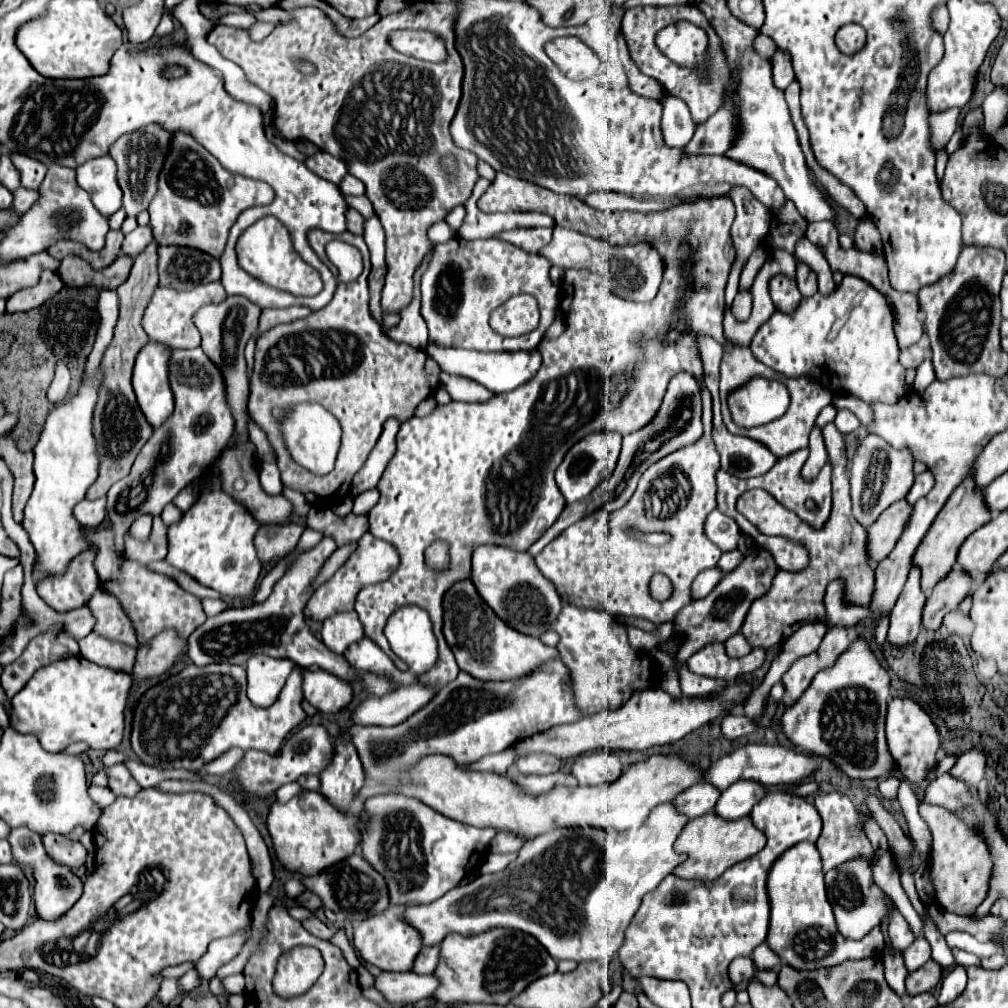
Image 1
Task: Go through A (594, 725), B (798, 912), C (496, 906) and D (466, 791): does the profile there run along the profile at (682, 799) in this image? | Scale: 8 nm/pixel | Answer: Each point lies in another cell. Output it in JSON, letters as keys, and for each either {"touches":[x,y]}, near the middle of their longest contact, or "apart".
{"A":"apart","B":"apart","C":{"touches":[677,811]},"D":{"touches":[684,789]}}

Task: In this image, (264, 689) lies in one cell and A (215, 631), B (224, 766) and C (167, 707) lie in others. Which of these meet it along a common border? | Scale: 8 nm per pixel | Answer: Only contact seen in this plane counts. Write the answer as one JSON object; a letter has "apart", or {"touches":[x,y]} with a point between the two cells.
{"A":{"touches":[269,656]},"B":"apart","C":{"touches":[278,695]}}

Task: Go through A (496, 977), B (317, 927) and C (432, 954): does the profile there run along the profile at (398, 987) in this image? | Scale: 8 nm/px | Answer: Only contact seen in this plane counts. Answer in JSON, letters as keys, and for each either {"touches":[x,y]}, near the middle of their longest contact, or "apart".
{"A":{"touches":[438,984]},"B":"apart","C":{"touches":[421,974]}}

